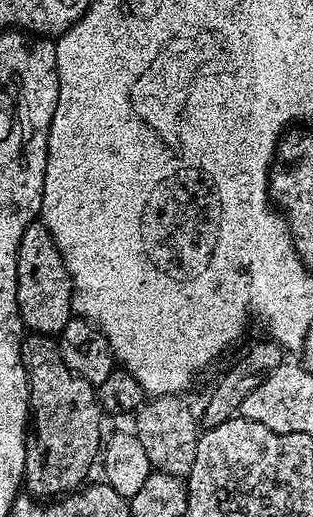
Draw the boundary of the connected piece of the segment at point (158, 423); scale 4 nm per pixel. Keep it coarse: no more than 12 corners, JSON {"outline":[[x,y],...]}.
{"outline":[[176,393],[136,410],[153,470],[187,478],[201,434]]}

